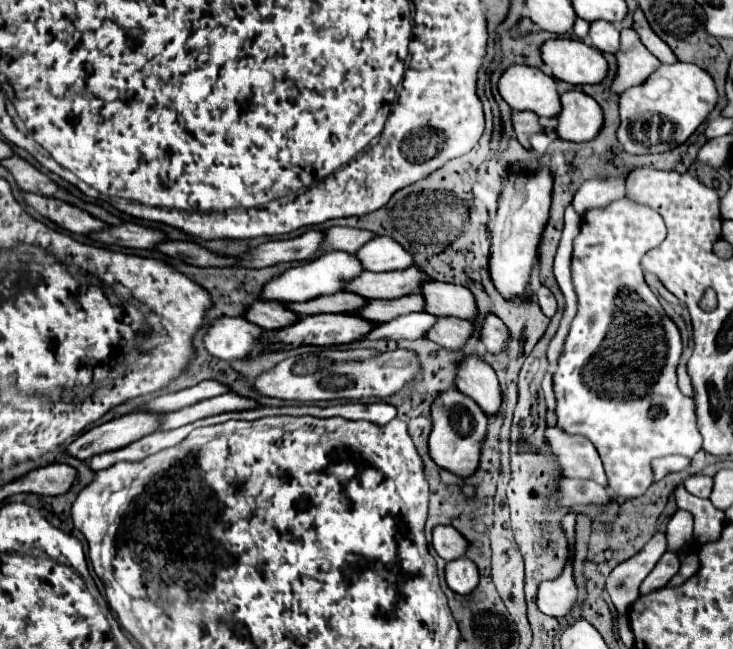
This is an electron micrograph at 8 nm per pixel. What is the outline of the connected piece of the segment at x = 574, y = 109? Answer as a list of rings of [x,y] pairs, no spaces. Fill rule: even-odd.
[[[561,91],[559,93],[561,111],[557,119],[557,135],[565,141],[591,141],[603,127],[603,113],[597,101],[581,91]]]

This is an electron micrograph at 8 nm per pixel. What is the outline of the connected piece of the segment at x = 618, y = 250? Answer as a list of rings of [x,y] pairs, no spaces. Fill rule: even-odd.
[[[623,197],[619,201],[613,201],[607,207],[587,211],[583,215],[583,219],[581,219],[581,233],[573,241],[571,277],[573,277],[573,287],[575,287],[575,293],[577,293],[579,309],[577,309],[575,319],[571,321],[569,335],[567,335],[563,351],[561,351],[559,359],[557,359],[557,371],[553,373],[553,393],[555,393],[555,401],[557,401],[557,409],[555,409],[557,427],[563,429],[565,433],[571,433],[571,435],[583,435],[595,445],[595,449],[601,455],[601,461],[603,461],[603,467],[605,467],[605,473],[607,473],[607,479],[609,479],[611,493],[613,495],[623,495],[623,497],[641,497],[649,489],[649,485],[653,483],[653,471],[651,471],[651,465],[649,465],[651,459],[663,457],[663,455],[693,457],[697,453],[697,449],[701,449],[701,443],[703,443],[701,433],[697,429],[697,419],[695,419],[695,401],[691,397],[685,397],[677,387],[675,369],[677,369],[681,349],[683,349],[679,329],[673,323],[673,319],[663,311],[663,307],[659,303],[659,297],[645,283],[645,275],[643,275],[643,267],[641,267],[641,257],[649,249],[657,247],[663,241],[665,233],[667,231],[665,231],[663,217],[659,217],[659,213],[655,213],[655,209],[651,209],[647,205],[641,205],[641,203],[637,203],[637,201],[629,199],[629,197]]]

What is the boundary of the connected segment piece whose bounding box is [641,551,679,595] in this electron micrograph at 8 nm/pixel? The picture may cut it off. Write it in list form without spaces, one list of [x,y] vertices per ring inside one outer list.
[[[665,551],[665,555],[659,559],[659,563],[653,567],[653,571],[641,583],[641,595],[647,595],[647,593],[651,593],[655,589],[665,587],[677,571],[679,571],[679,557],[677,557],[677,553]]]

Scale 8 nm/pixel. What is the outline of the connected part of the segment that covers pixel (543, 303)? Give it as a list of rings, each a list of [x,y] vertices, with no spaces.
[[[543,285],[543,287],[539,287],[537,297],[539,297],[539,307],[541,307],[541,311],[543,311],[547,317],[553,317],[555,311],[557,311],[557,301],[555,301],[553,293]]]

